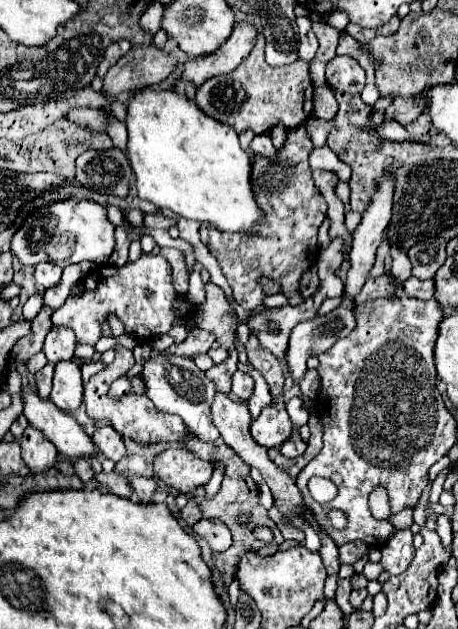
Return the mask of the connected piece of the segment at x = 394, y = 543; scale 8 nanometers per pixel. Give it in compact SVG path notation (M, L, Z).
M398 530L388 542L386 546L380 548L382 550L382 566L386 572L390 572L392 576L402 574L408 564L412 562L414 556L414 546L412 546L412 532L410 530Z

